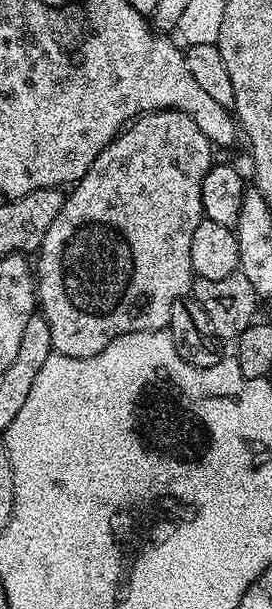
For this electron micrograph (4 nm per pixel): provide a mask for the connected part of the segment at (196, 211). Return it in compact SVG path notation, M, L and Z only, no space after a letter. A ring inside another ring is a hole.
M174 110L153 111L139 116L131 126L121 130L112 143L106 145L106 149L102 149L98 157L94 157L94 165L90 165L84 176L76 180L67 192L62 213L58 213L54 225L46 229L46 237L38 252L40 260L35 260L34 263L38 311L44 316L46 325L50 325L50 341L55 354L79 359L94 357L102 353L102 349L106 349L106 345L110 345L110 341L114 341L119 335L131 331L163 331L171 324L174 301L185 298L192 289L194 276L190 265L190 240L194 238L194 229L198 229L204 219L202 181L214 165L212 151L214 152L214 144L208 140L206 133L202 133L202 129L198 129L198 125L194 125L194 121L186 113Z

